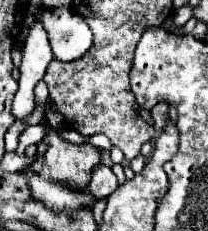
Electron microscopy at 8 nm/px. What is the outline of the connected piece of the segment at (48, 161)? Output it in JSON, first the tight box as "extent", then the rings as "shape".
{"extent":[32,126,100,188],"shape":[[[48,126],[46,150],[36,152],[32,168],[36,172],[42,172],[42,176],[46,178],[86,188],[92,178],[92,170],[100,164],[100,160],[100,150],[90,142],[72,144],[64,140],[56,128]]]}

